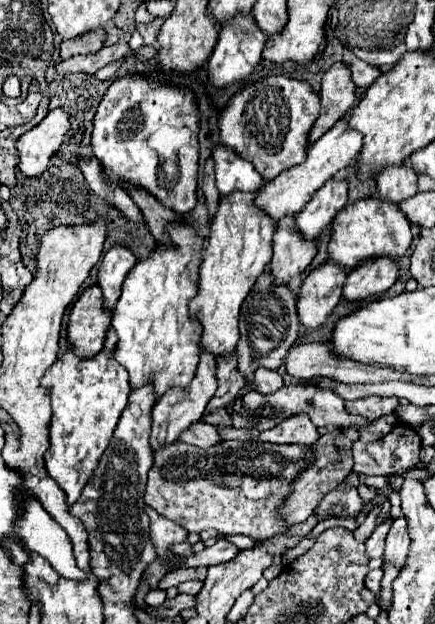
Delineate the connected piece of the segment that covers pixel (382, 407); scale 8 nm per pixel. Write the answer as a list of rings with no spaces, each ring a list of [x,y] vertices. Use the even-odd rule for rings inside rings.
[[[368,396],[368,398],[346,402],[346,410],[350,414],[358,414],[358,416],[364,416],[368,420],[376,420],[376,418],[392,412],[396,406],[398,406],[398,398],[394,398],[394,396],[390,396],[390,398]]]

